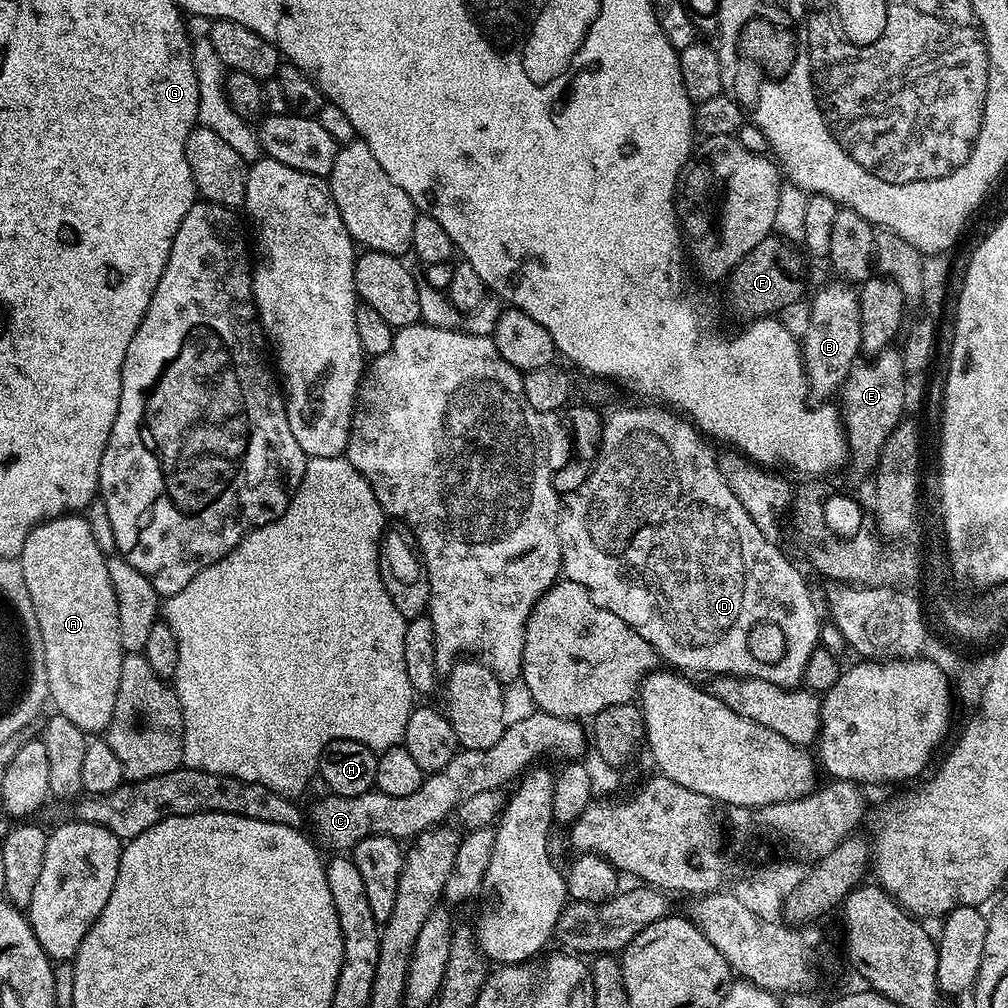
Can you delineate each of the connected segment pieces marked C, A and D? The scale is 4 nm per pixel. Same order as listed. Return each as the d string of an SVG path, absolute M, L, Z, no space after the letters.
M539 710L533 711L533 713L533 716L528 716L525 718L525 720L516 720L513 722L513 724L511 721L511 723L505 727L502 738L498 738L498 742L494 742L494 746L490 746L486 750L470 750L469 748L466 748L457 751L456 756L454 758L450 758L450 762L446 762L446 766L442 766L442 770L425 775L422 786L418 786L418 790L414 790L414 794L406 794L405 796L391 796L385 792L373 790L371 792L367 792L366 794L358 794L357 796L325 795L325 800L318 801L317 804L313 806L312 812L310 808L310 828L312 824L313 830L316 831L317 837L315 836L315 839L318 841L319 847L321 849L336 848L332 850L350 850L356 845L356 843L358 843L358 841L365 840L367 836L392 836L395 838L395 840L399 840L401 842L411 841L413 838L419 836L421 832L428 831L429 828L443 825L445 821L447 821L444 819L446 819L447 816L451 817L453 813L455 813L456 809L462 806L462 802L466 802L466 798L474 798L474 794L482 794L482 790L494 790L495 788L503 789L505 787L504 784L510 783L509 785L511 785L513 781L517 779L517 777L527 772L529 768L533 767L533 765L535 765L537 762L543 761L540 760L543 758L543 756L553 756L554 759L560 760L559 762L576 762L583 757L580 755L583 754L584 747L586 749L589 747L590 736L586 731L585 725L581 723L580 720L572 720L566 716L555 716L550 712L542 712Z
M69 514L34 525L18 559L22 566L22 578L26 578L26 590L30 590L30 602L34 602L38 630L42 634L50 704L56 707L53 709L59 715L70 718L70 722L74 722L74 726L85 734L103 733L114 712L118 678L122 674L122 662L126 655L118 630L118 602L114 586L110 586L106 554L98 542L94 542L87 519L80 514Z
M640 406L644 408L624 408L621 412L616 412L612 417L603 421L603 432L601 434L601 442L595 457L594 463L591 465L589 474L584 482L578 486L576 492L565 495L562 500L560 509L560 521L558 522L558 538L560 539L560 562L562 572L567 579L578 582L578 586L586 586L586 590L590 594L590 598L598 606L602 606L602 610L610 610L610 614L618 614L618 618L622 618L622 622L626 622L626 626L630 626L634 630L638 630L638 634L642 638L646 638L646 642L650 642L650 646L654 646L657 657L661 661L666 660L673 669L679 670L684 674L693 674L692 672L701 672L702 675L708 677L718 676L749 676L750 678L762 678L766 682L774 682L783 688L795 688L804 679L804 668L810 661L810 656L820 644L820 629L822 627L822 619L816 613L816 604L812 601L812 592L808 589L808 584L804 581L804 576L788 561L783 550L780 549L779 543L772 543L762 536L762 530L758 530L758 526L754 522L754 518L750 518L750 514L746 510L746 506L742 506L742 502L734 494L734 490L726 482L726 478L720 472L717 453L712 453L713 445L683 415L677 414L675 411L669 410L663 406Z

